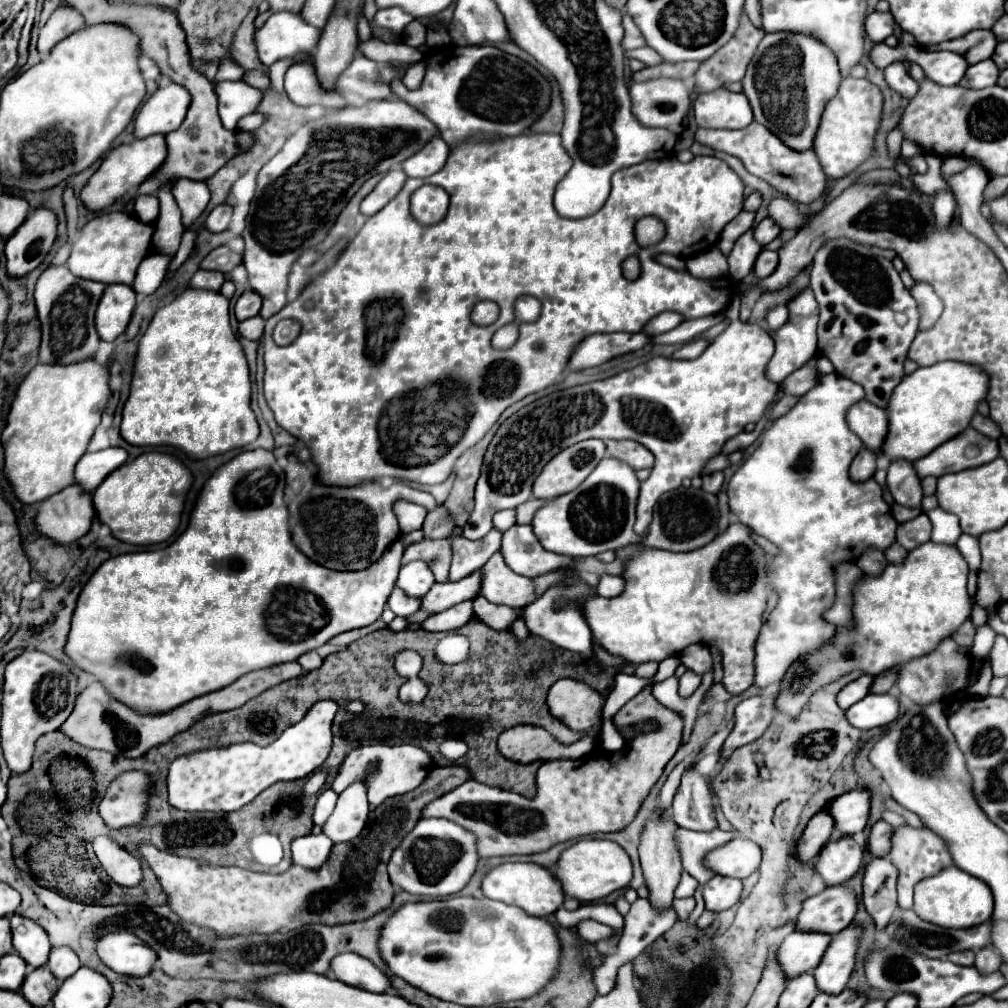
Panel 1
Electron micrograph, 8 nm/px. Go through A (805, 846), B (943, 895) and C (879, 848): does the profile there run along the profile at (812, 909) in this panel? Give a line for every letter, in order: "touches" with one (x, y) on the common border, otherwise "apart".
A: apart
B: apart
C: apart

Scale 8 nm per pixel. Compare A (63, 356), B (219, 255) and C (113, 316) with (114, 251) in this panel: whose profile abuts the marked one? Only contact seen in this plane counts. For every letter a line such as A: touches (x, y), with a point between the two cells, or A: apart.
A: touches (84, 278)
B: apart
C: touches (120, 283)

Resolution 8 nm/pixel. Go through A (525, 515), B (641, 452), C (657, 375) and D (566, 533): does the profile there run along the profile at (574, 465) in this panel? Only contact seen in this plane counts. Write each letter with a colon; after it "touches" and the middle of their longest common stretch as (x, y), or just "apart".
A: touches (539, 498)
B: touches (605, 448)
C: touches (557, 454)
D: touches (581, 483)

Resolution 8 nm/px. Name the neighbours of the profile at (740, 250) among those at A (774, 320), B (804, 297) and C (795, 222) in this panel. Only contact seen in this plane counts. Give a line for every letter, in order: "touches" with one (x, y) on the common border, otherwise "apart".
A: apart
B: apart
C: apart

